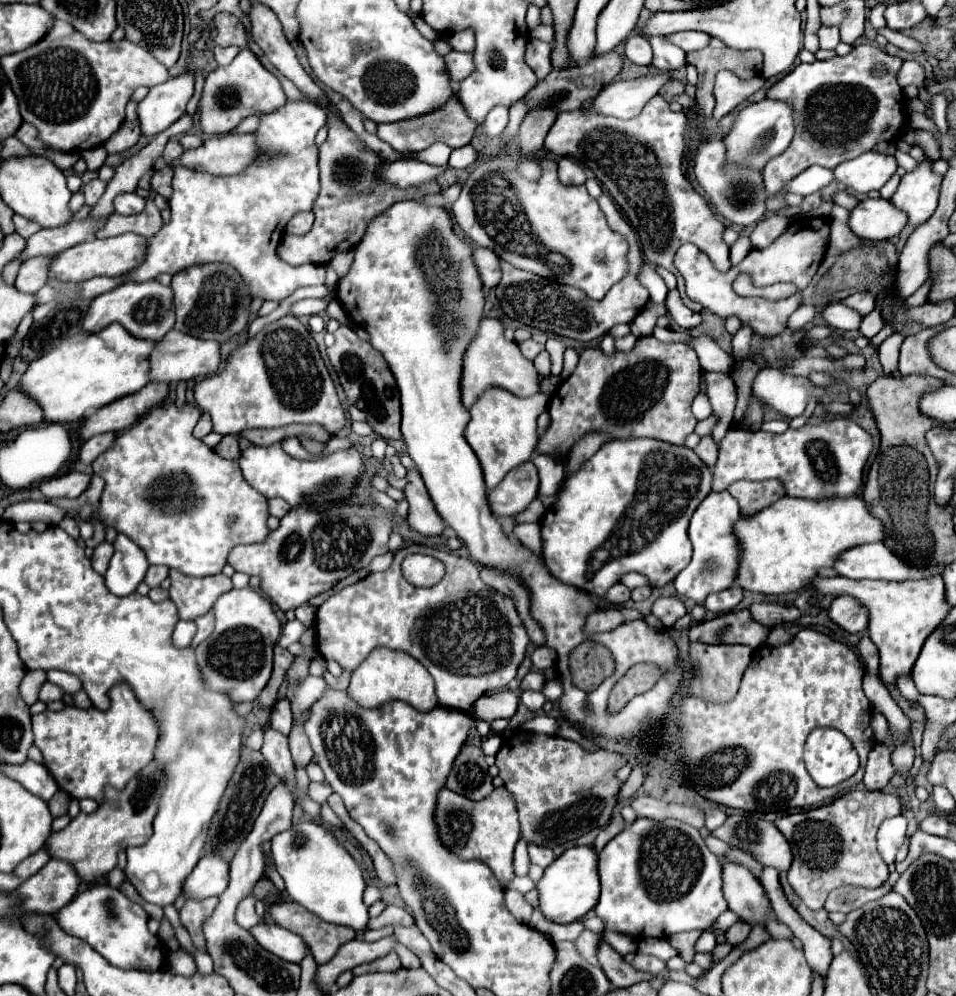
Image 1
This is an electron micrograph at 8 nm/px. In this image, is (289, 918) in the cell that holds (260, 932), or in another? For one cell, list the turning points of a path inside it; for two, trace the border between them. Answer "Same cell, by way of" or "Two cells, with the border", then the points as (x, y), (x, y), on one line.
Two cells, with the border (269, 920), (275, 922), (278, 926), (289, 929), (289, 931), (294, 931), (297, 935), (301, 935), (305, 943), (307, 943), (309, 951)

